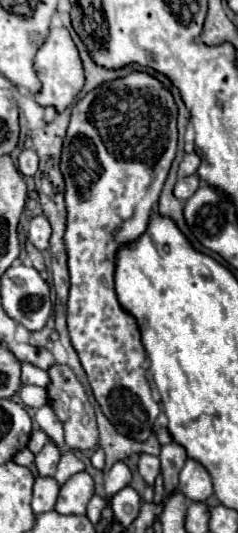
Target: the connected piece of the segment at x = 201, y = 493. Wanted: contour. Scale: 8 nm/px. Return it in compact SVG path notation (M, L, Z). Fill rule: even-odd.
M187 459L179 475L179 489L187 499L201 503L213 495L213 483L207 469L193 459Z

